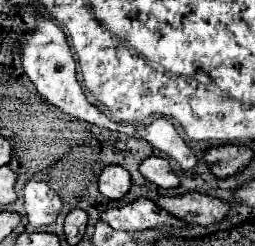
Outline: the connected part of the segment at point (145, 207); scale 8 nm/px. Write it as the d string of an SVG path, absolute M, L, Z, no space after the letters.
M136 198L130 204L124 204L120 208L108 208L100 214L100 220L110 224L114 230L140 230L140 228L154 228L160 224L170 224L170 226L184 226L182 220L170 216L166 210L156 206L148 198Z

